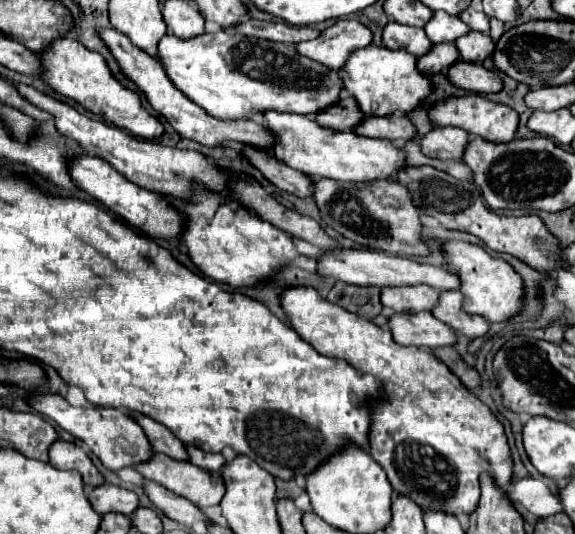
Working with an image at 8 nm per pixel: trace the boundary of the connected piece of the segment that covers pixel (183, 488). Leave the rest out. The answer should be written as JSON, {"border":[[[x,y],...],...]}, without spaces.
{"border":[[[151,453],[151,457],[143,463],[143,465],[135,465],[133,469],[137,469],[145,479],[151,479],[163,487],[167,487],[169,491],[189,499],[191,503],[195,503],[197,507],[211,507],[211,505],[219,505],[219,501],[223,499],[225,495],[225,483],[221,477],[215,475],[215,481],[213,481],[213,473],[211,471],[205,471],[189,461],[175,461],[171,457],[163,457],[163,453]]]}

